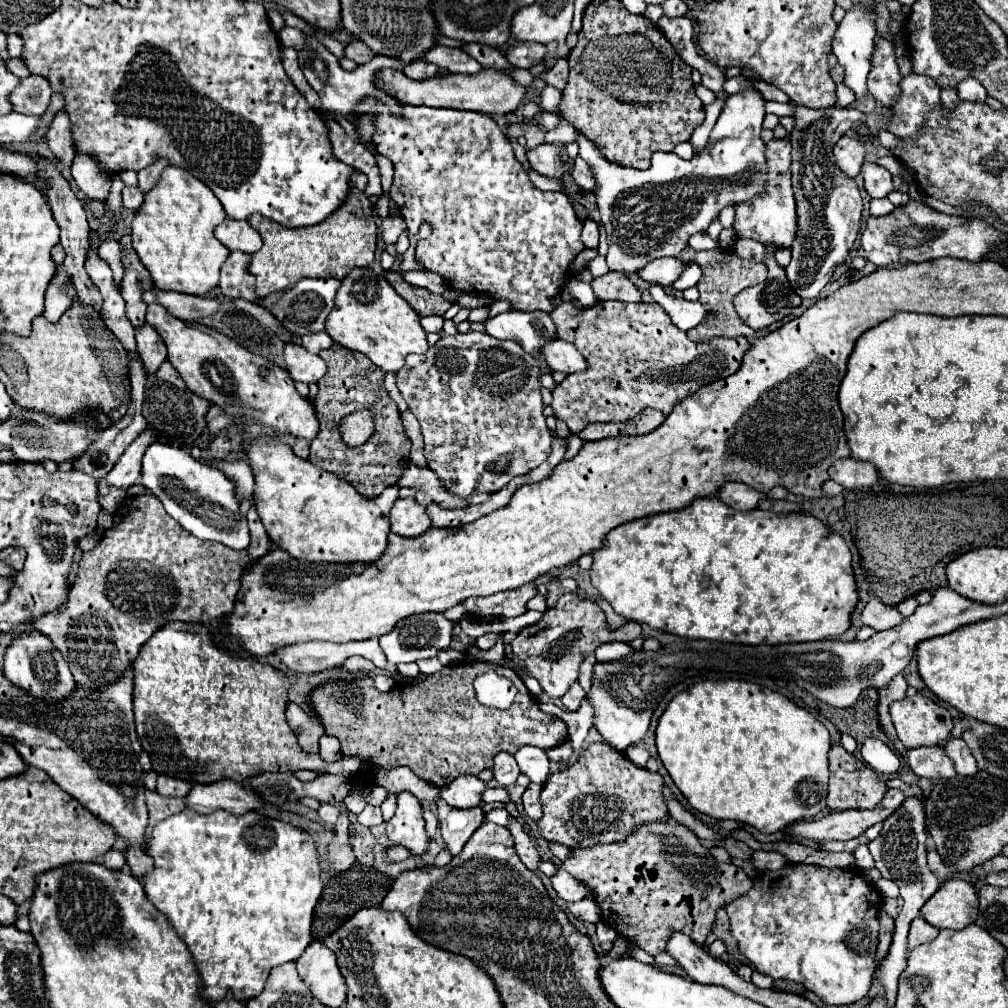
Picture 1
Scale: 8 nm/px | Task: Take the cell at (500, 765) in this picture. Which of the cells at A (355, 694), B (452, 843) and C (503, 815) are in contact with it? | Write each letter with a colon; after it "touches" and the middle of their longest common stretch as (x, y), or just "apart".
A: touches (497, 755)
B: apart
C: apart

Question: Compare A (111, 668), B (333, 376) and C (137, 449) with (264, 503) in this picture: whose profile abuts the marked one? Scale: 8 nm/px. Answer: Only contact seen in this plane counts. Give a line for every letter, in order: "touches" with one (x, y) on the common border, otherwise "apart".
A: touches (262, 522)
B: touches (348, 482)
C: apart

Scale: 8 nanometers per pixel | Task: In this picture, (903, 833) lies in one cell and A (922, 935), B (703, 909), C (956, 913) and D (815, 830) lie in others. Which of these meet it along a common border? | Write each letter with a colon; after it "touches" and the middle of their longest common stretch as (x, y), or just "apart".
A: touches (908, 932)
B: apart
C: touches (929, 898)
D: touches (895, 809)

